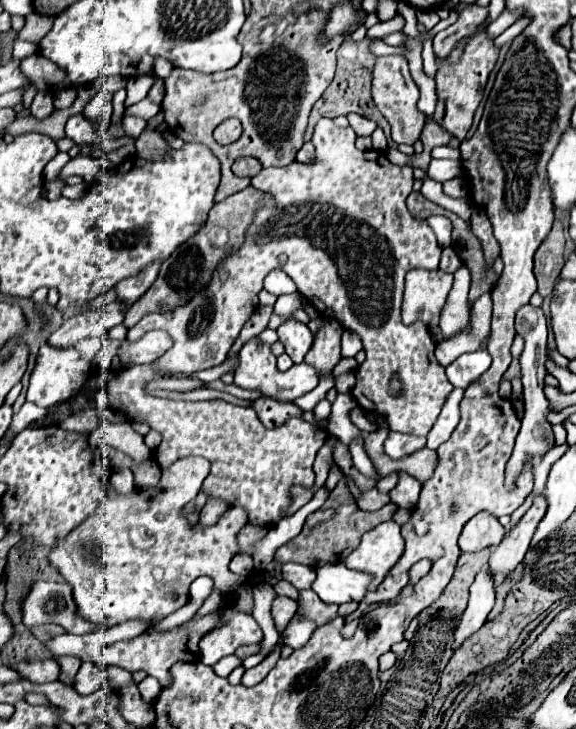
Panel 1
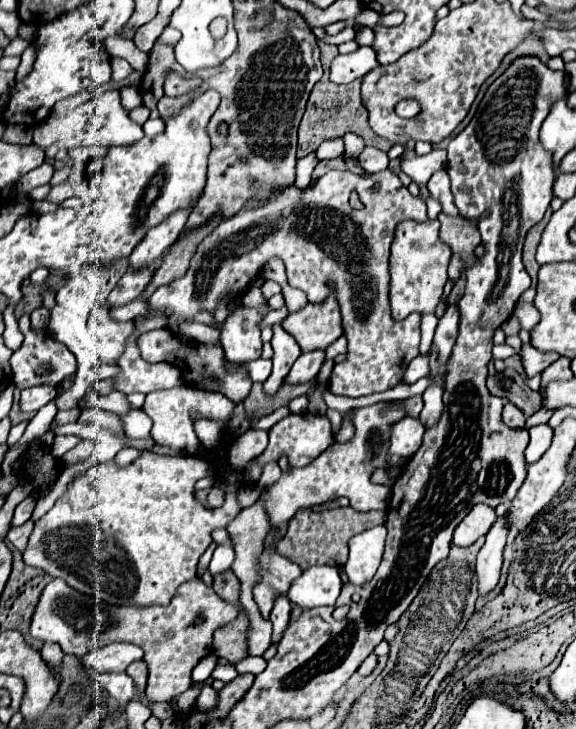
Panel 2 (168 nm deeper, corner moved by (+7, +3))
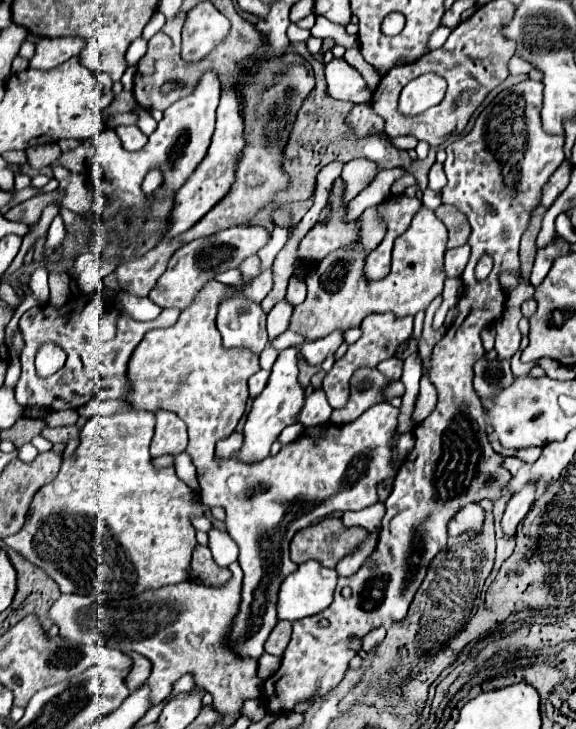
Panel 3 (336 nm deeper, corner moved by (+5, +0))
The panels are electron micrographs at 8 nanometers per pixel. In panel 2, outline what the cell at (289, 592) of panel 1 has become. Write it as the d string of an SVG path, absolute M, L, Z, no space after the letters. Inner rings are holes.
M247 656L239 663L235 664L239 674L251 673L258 675L263 672L267 666L267 661L262 656Z

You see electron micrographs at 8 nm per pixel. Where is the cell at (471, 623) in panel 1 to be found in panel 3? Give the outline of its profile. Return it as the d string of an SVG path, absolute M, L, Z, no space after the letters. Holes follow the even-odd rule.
M524 485L520 493L516 493L508 505L506 505L506 511L504 511L504 517L502 517L502 531L504 531L504 537L512 539L516 535L516 527L520 523L520 519L524 519L526 511L532 507L532 503L536 501L536 485Z

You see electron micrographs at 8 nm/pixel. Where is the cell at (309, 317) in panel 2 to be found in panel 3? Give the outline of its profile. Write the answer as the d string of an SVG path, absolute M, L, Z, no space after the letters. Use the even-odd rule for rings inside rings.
M376 207L366 209L362 217L364 217L362 233L360 233L362 245L328 255L306 277L308 295L304 303L294 307L288 325L288 329L302 335L304 341L320 339L324 335L330 335L332 331L348 331L350 327L358 327L366 315L376 311L380 313L390 311L396 317L416 315L418 311L424 311L442 293L446 279L444 253L448 243L448 231L436 219L434 211L422 207L416 213L408 231L404 231L404 235L400 235L394 241L390 273L382 281L372 281L372 283L368 283L362 277L364 255L382 241L386 229L380 217L376 215Z

